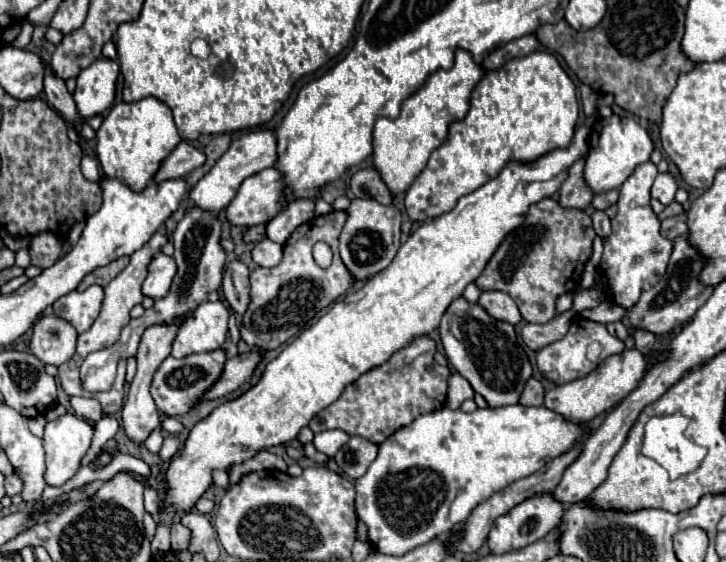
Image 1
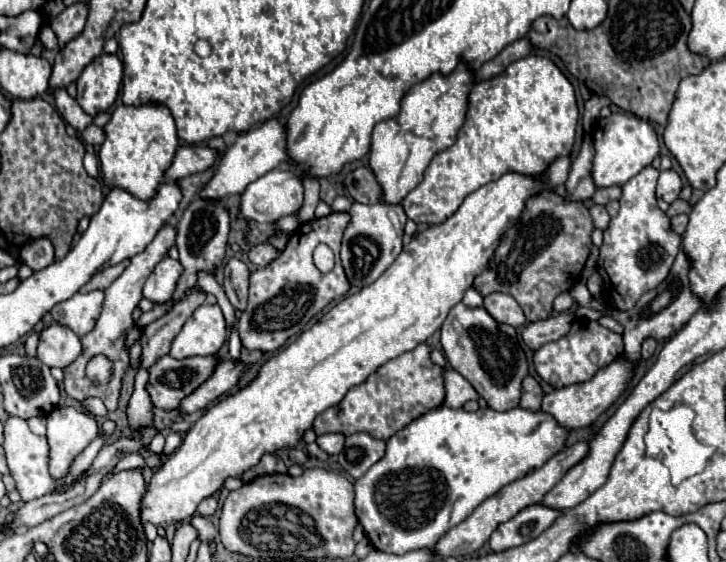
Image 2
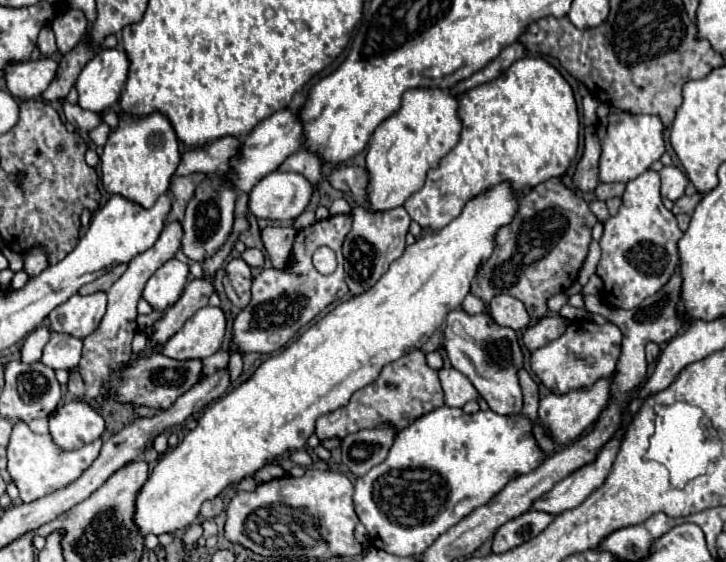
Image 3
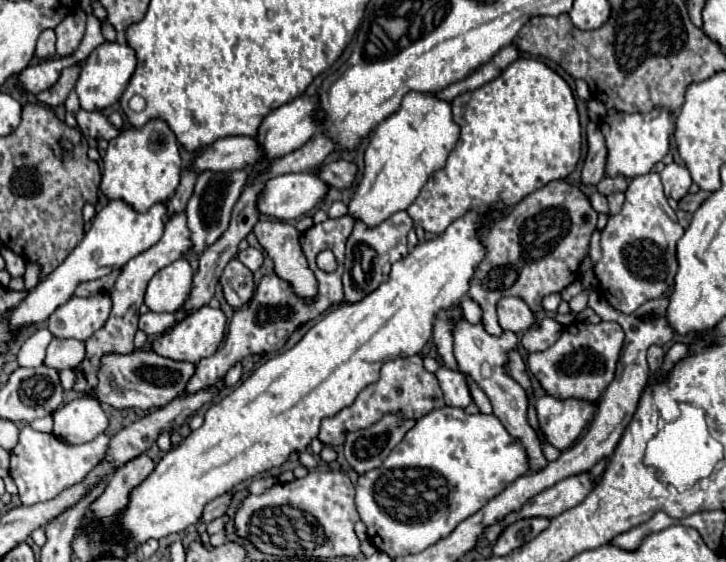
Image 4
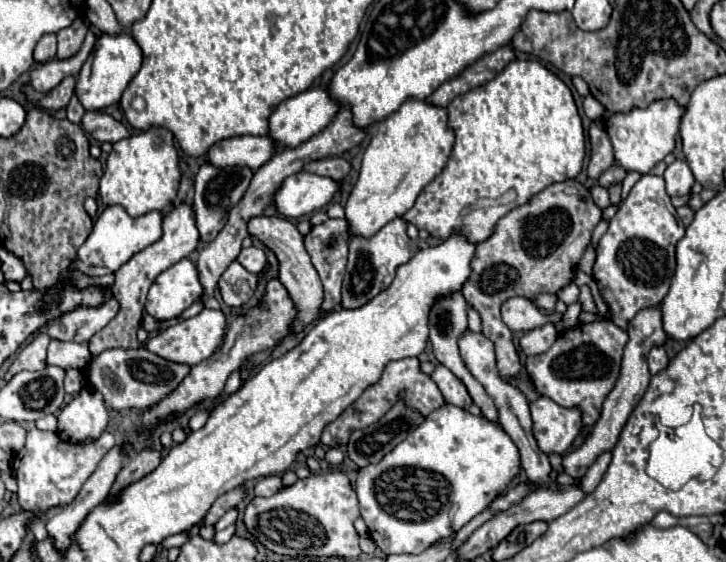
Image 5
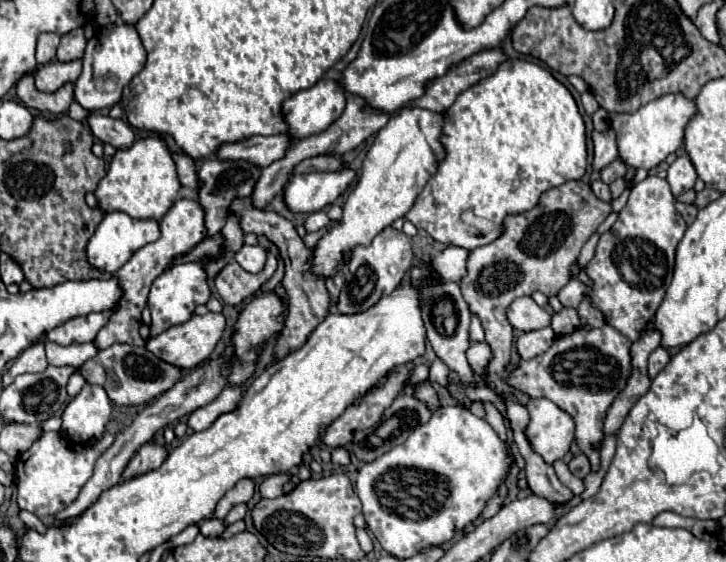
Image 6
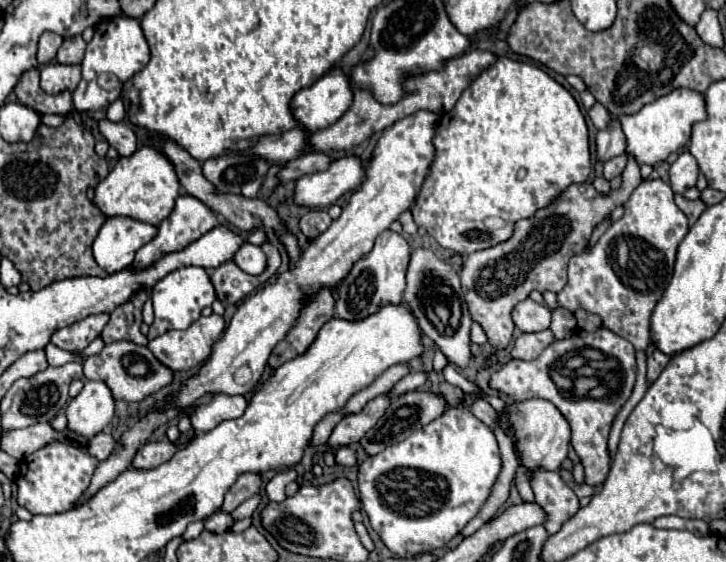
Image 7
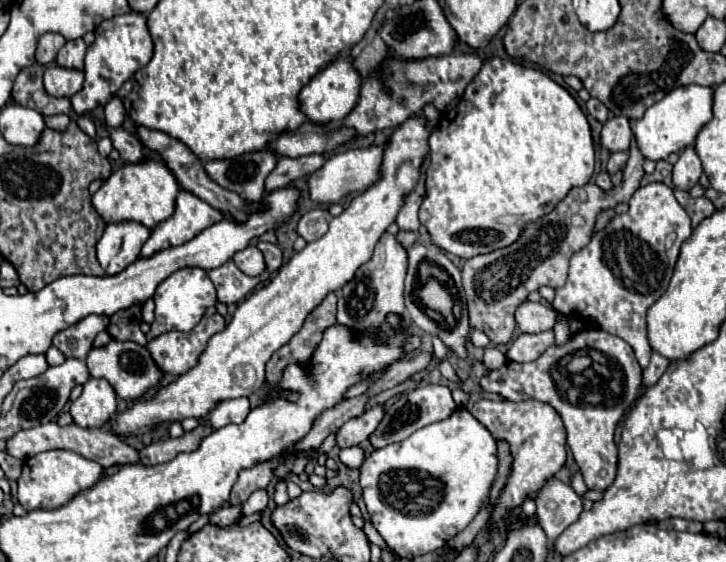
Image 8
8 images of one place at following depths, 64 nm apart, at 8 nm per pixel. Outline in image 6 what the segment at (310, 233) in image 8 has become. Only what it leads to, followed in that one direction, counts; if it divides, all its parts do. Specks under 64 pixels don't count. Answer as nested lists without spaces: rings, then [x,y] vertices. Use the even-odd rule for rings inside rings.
[[[318,210],[318,212],[308,214],[308,218],[306,218],[306,222],[304,222],[304,228],[306,228],[306,232],[318,232],[318,230],[326,228],[328,224],[330,224],[328,214],[326,214],[324,210]]]

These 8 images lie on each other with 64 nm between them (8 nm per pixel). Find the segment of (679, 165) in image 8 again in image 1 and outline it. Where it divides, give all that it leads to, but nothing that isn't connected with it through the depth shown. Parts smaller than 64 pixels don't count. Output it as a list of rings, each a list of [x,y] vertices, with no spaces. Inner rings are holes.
[[[670,172],[666,174],[658,174],[656,176],[656,182],[652,186],[652,198],[658,198],[662,204],[670,204],[674,202],[674,194],[678,190],[678,184],[674,180],[674,176]]]

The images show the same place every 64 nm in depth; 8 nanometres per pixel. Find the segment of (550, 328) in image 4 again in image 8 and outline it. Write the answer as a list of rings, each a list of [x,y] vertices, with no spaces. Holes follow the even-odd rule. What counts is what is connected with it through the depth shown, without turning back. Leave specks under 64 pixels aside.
[[[546,330],[540,334],[520,334],[508,348],[510,362],[534,362],[542,352],[546,352],[554,344],[554,330]]]

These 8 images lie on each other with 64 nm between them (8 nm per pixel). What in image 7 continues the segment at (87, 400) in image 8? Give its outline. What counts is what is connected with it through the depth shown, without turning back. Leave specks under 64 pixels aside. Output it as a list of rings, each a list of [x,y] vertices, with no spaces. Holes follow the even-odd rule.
[[[86,380],[82,392],[70,400],[66,416],[68,428],[82,436],[90,438],[104,430],[114,416],[114,396],[106,382]]]

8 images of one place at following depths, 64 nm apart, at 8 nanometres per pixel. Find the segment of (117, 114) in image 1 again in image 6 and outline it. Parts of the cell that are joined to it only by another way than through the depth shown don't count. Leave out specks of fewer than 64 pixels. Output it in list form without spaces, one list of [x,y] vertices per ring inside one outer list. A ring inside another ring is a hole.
[[[144,138],[136,140],[130,150],[118,150],[106,176],[100,180],[94,196],[104,212],[124,212],[130,218],[162,220],[170,206],[176,202],[180,190],[176,164],[164,140]]]

